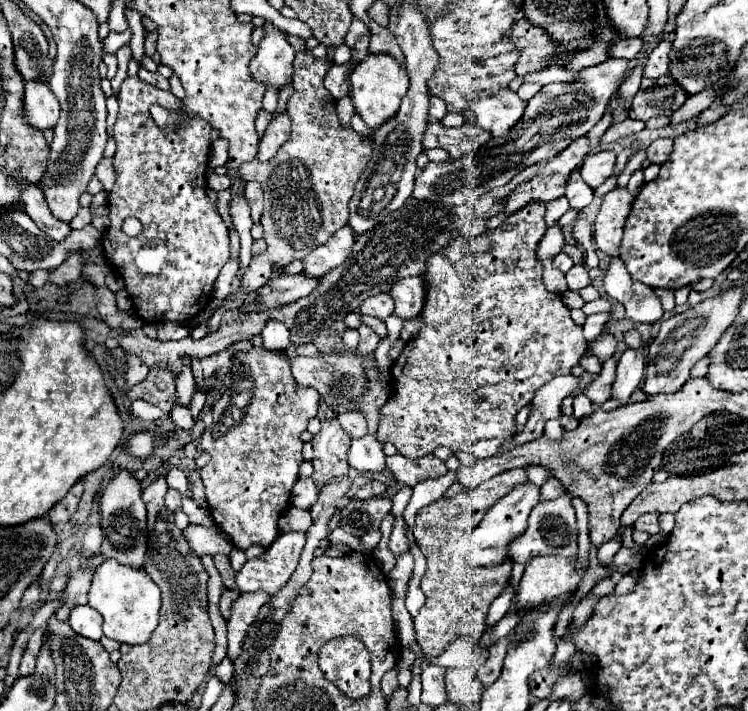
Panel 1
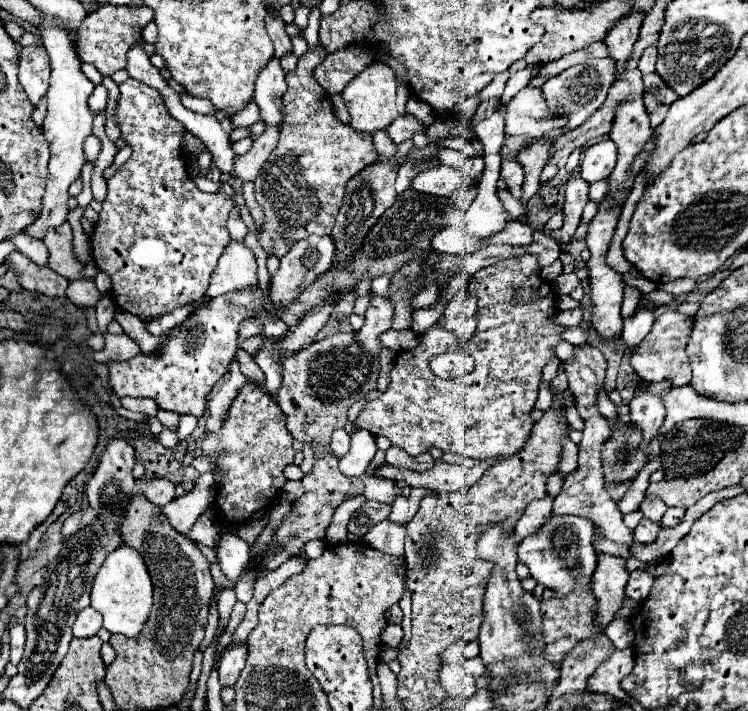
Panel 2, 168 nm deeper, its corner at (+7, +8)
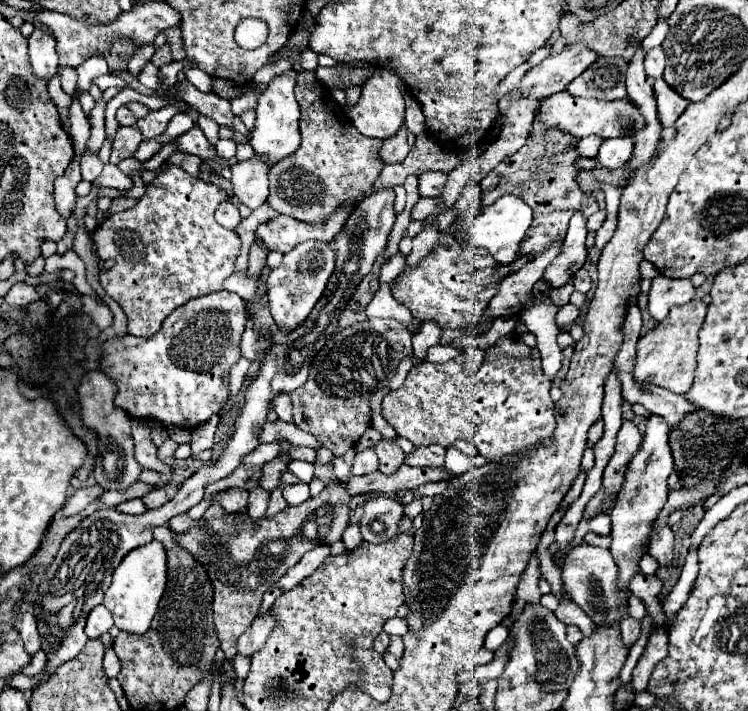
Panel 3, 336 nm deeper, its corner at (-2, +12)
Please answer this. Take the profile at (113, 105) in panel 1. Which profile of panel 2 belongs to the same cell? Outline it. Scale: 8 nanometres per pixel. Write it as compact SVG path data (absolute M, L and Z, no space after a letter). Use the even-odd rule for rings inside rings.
M95 134L85 140L85 156L87 156L89 162L95 162L97 160L99 150L101 150L101 140Z

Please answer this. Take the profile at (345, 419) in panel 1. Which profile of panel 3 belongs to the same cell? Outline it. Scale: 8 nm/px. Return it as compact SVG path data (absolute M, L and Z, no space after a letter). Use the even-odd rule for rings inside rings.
M350 448L346 454L334 458L334 462L332 462L332 464L334 464L334 474L336 474L336 478L338 478L340 482L348 482L350 470L352 470L352 462L354 462L354 456L356 456L356 450Z

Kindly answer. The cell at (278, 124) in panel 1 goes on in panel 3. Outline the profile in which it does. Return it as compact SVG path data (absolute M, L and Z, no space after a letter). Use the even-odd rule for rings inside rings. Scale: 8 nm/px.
M256 156L232 166L232 192L250 210L262 206L268 198L268 166Z

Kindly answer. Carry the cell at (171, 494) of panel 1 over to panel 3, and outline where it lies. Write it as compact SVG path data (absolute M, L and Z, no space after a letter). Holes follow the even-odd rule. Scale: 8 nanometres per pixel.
M164 486L164 488L158 488L158 490L154 490L154 492L150 492L148 496L144 496L142 498L142 502L144 502L144 506L146 508L160 508L162 504L166 504L168 500L172 500L176 496L176 488L174 486Z

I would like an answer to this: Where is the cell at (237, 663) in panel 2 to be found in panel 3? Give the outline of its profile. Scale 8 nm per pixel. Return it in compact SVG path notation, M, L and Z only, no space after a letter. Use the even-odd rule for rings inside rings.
M272 612L256 616L256 620L252 622L252 626L238 638L238 654L252 656L254 652L258 652L264 646L266 638L270 636L272 628L276 626L274 620L276 618L272 616Z

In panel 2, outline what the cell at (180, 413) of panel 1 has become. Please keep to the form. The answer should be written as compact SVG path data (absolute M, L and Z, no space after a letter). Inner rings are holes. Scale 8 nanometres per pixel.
M163 428L163 432L159 434L159 442L161 442L165 448L177 446L177 442L179 442L179 438L177 438L177 428Z

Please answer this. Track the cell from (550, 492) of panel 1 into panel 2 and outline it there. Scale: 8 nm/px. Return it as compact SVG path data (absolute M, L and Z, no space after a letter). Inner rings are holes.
M545 492L543 500L535 500L531 502L525 510L523 516L519 518L517 526L515 526L515 540L521 542L525 536L537 532L537 528L541 526L541 522L545 518L549 518L551 514L551 504L553 504L553 496L549 492Z

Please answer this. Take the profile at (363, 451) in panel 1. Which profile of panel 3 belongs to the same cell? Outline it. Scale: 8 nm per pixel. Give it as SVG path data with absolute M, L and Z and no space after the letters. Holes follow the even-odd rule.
M374 448L362 450L356 454L354 458L354 466L352 466L352 476L366 476L368 472L376 472L378 470L378 458Z

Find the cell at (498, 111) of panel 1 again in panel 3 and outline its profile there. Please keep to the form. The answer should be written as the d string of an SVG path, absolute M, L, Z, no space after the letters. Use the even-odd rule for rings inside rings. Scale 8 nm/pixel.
M568 92L552 94L550 98L540 100L540 116L546 126L570 132L578 138L596 134L600 138L618 138L618 136L632 136L636 128L644 128L644 116L640 116L640 110L628 100L596 100L596 98L576 98Z

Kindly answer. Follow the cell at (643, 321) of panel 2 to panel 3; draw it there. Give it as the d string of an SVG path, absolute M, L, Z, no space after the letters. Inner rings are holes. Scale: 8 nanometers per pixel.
M658 274L652 280L648 310L656 322L662 322L674 304L686 304L694 298L696 288L690 280L674 280Z

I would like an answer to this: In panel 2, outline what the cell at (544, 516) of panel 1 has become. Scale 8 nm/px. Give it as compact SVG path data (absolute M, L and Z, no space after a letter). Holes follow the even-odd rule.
M551 514L547 522L531 536L523 538L517 546L519 560L531 570L531 578L539 584L553 588L559 596L571 592L577 584L589 584L595 570L595 550L591 546L593 526L591 520L581 516L555 516Z

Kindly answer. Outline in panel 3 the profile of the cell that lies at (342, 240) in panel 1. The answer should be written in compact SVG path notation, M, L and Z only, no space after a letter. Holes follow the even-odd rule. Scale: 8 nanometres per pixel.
M306 240L298 244L294 250L284 254L284 260L278 268L268 274L268 298L270 298L270 314L280 330L292 332L298 328L312 312L316 302L326 290L328 278L334 272L334 250L328 242Z

